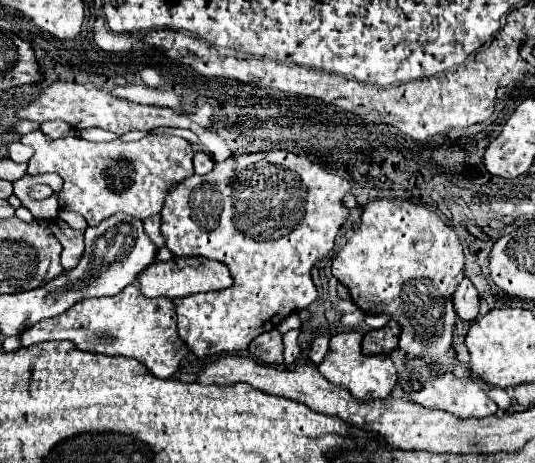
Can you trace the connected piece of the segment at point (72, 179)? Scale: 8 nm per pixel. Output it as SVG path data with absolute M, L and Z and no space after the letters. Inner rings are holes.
M37 129L29 135L23 135L21 143L35 149L35 155L29 159L29 171L27 173L29 175L41 175L41 173L55 171L57 175L61 175L63 177L63 189L59 191L59 207L83 215L91 227L99 225L103 219L107 219L109 215L115 215L115 213L127 213L127 215L133 215L141 221L147 219L149 215L159 213L169 187L173 187L175 183L193 175L193 149L191 149L191 145L185 139L171 137L171 135L145 135L143 139L135 141L135 143L123 143L119 139L111 141L111 143L91 143L91 141L81 139L81 137L65 137L65 139L53 141L53 139L47 139ZM121 159L125 159L127 165L117 163ZM115 179L133 181L133 183L127 187L115 189L111 185L111 181L115 181Z

